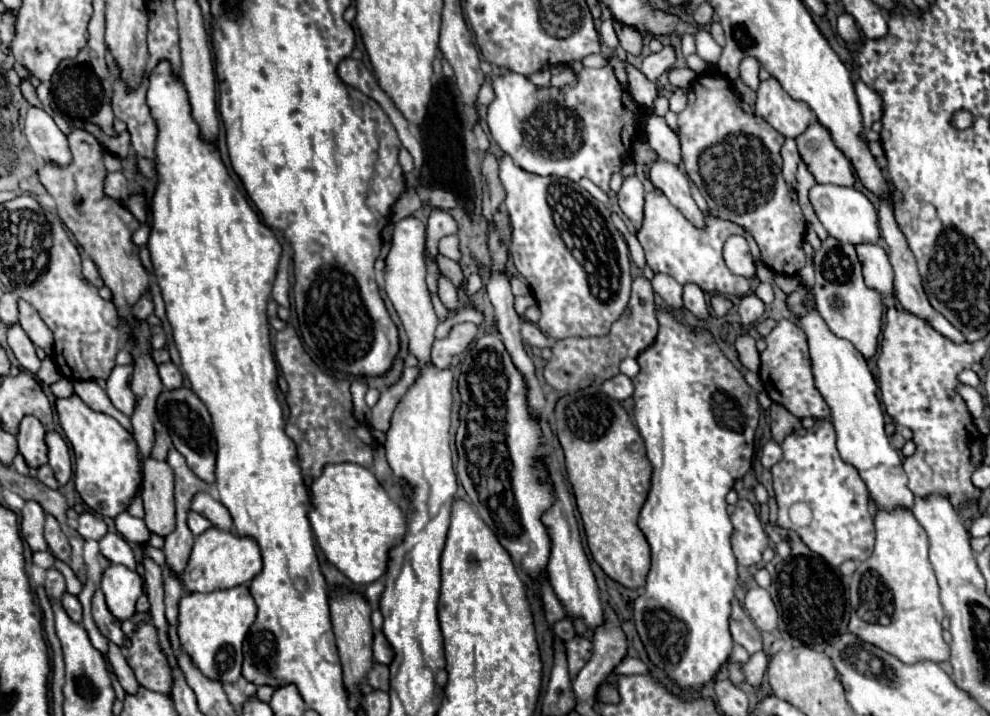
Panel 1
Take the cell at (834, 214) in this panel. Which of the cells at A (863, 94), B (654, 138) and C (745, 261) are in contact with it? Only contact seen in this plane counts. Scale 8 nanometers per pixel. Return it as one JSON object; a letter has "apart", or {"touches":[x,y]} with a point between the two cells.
{"A":"apart","B":"apart","C":"apart"}

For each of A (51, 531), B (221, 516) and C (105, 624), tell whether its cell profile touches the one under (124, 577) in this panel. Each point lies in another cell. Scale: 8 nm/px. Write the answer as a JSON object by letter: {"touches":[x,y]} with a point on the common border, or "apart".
{"A":"apart","B":"apart","C":{"touches":[107,607]}}

